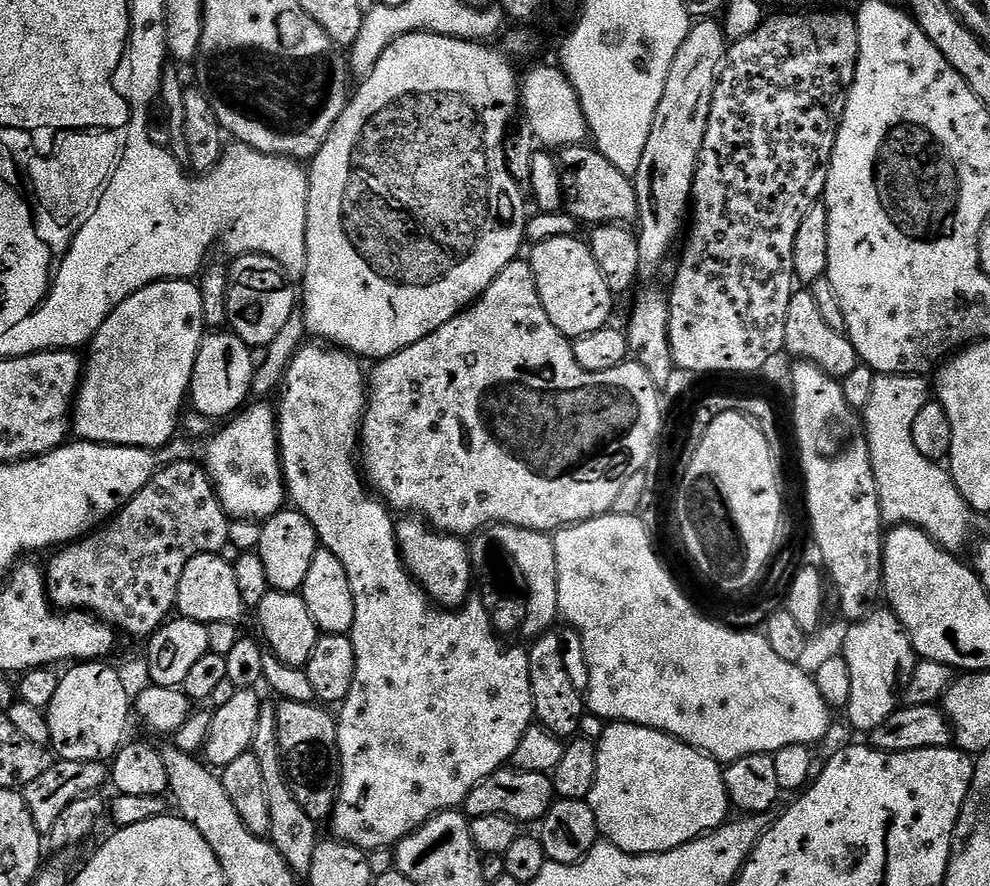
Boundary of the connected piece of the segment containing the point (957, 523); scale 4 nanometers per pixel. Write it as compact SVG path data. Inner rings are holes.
M920 374L877 375L874 394L862 412L872 469L878 486L880 514L885 525L913 524L943 548L960 550L956 548L962 547L972 536L972 507L966 498L962 498L958 486L954 486L952 473L947 467L930 458L922 458L912 437L918 410L930 403L930 384L924 380L927 379Z

